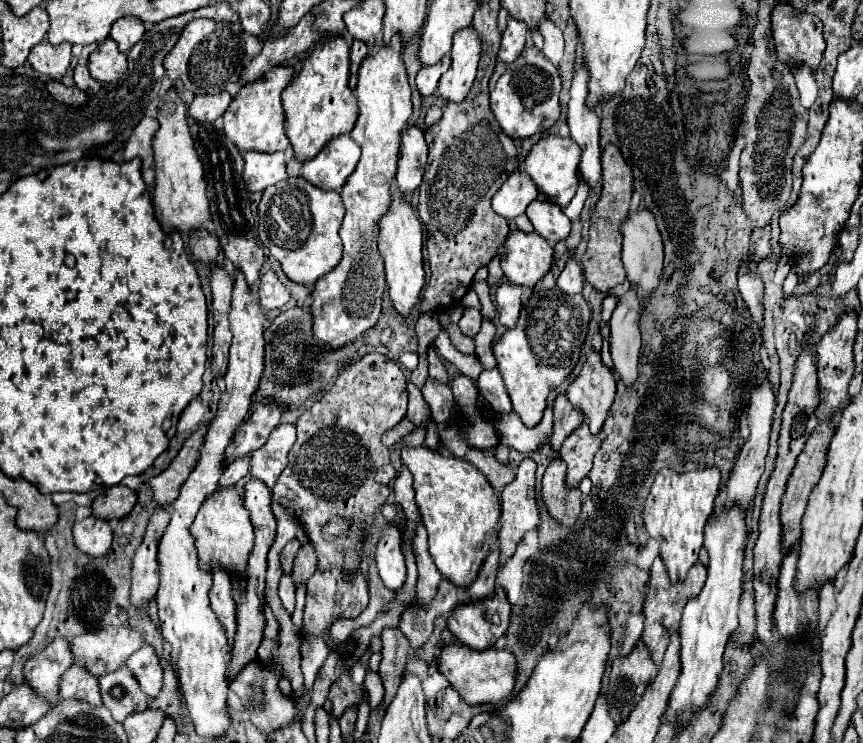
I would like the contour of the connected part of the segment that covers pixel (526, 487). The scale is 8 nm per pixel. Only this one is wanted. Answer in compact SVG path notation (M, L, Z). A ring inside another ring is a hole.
M523 460L517 468L517 476L511 484L507 484L501 492L501 530L499 530L499 566L515 554L517 544L523 540L525 532L535 530L539 526L539 508L537 508L537 490L535 490L535 470L537 464L533 460Z

